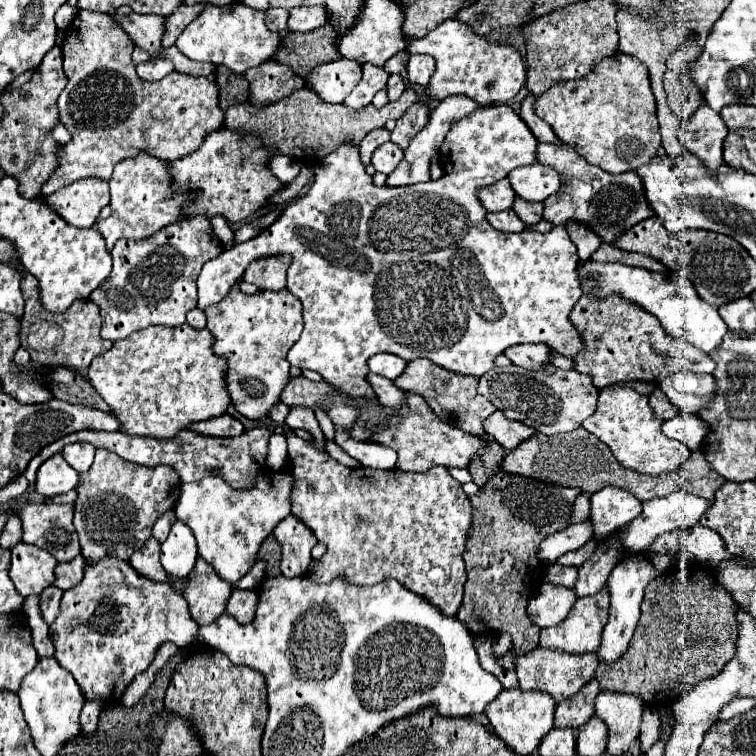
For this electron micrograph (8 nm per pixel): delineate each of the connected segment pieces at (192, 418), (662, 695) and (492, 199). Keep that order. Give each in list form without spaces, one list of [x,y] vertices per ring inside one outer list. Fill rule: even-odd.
[[[188,324],[176,328],[150,326],[116,342],[106,354],[96,356],[88,368],[86,378],[110,406],[112,416],[120,422],[120,432],[130,436],[152,436],[160,440],[174,438],[190,424],[224,414],[232,404],[228,398],[226,362],[212,350],[212,340],[214,338],[208,328],[196,330]]]
[[[684,560],[668,568],[646,586],[640,622],[628,650],[616,662],[600,662],[596,670],[600,690],[632,694],[648,706],[672,706],[698,682],[716,676],[724,668],[724,664],[734,658],[738,640],[736,610],[738,608],[732,602],[730,594],[716,580],[714,570],[710,570],[708,566],[698,564],[696,560]]]
[[[498,180],[496,184],[480,190],[480,202],[484,204],[484,208],[488,208],[490,212],[500,212],[500,210],[510,210],[512,202],[514,202],[516,194],[510,186],[510,182]]]

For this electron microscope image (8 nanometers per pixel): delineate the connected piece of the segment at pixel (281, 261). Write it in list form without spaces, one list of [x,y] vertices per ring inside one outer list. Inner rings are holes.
[[[290,256],[260,258],[248,266],[242,280],[258,286],[258,290],[282,290],[286,288],[288,266],[290,266]]]

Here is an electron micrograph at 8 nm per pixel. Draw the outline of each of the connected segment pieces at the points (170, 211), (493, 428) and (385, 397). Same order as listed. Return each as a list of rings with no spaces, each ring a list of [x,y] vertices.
[[[140,152],[136,158],[126,158],[116,164],[110,178],[110,208],[112,214],[96,224],[98,232],[106,240],[106,250],[110,252],[120,238],[150,238],[160,228],[178,222],[182,218],[184,202],[194,202],[200,192],[178,192],[174,188],[172,176],[168,172],[170,162],[156,158],[152,154]]]
[[[496,410],[494,414],[490,414],[488,420],[484,420],[484,430],[502,448],[508,448],[508,450],[516,448],[520,442],[524,442],[526,438],[530,438],[536,432],[536,430],[524,426],[522,422],[504,418],[504,414],[500,414],[500,410]]]
[[[368,374],[368,382],[372,384],[378,400],[382,406],[388,408],[400,408],[406,404],[406,392],[402,392],[398,386],[394,386],[392,380],[376,374]]]

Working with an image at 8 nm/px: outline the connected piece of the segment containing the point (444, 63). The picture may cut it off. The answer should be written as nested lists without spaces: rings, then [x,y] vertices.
[[[446,20],[424,38],[408,38],[406,50],[410,54],[430,54],[436,60],[436,70],[428,84],[432,100],[444,100],[450,94],[466,94],[480,106],[508,102],[526,80],[526,66],[516,48],[504,42],[484,40],[460,20]]]

